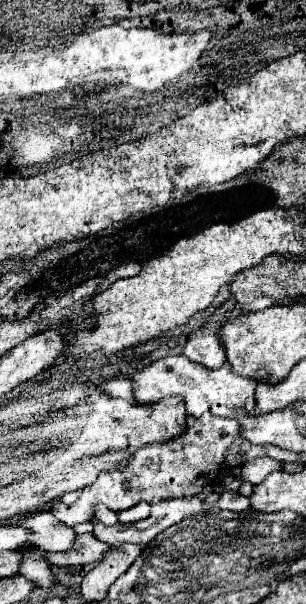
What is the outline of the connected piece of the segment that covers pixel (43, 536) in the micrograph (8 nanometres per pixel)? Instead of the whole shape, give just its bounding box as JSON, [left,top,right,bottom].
[21,514,77,552]

